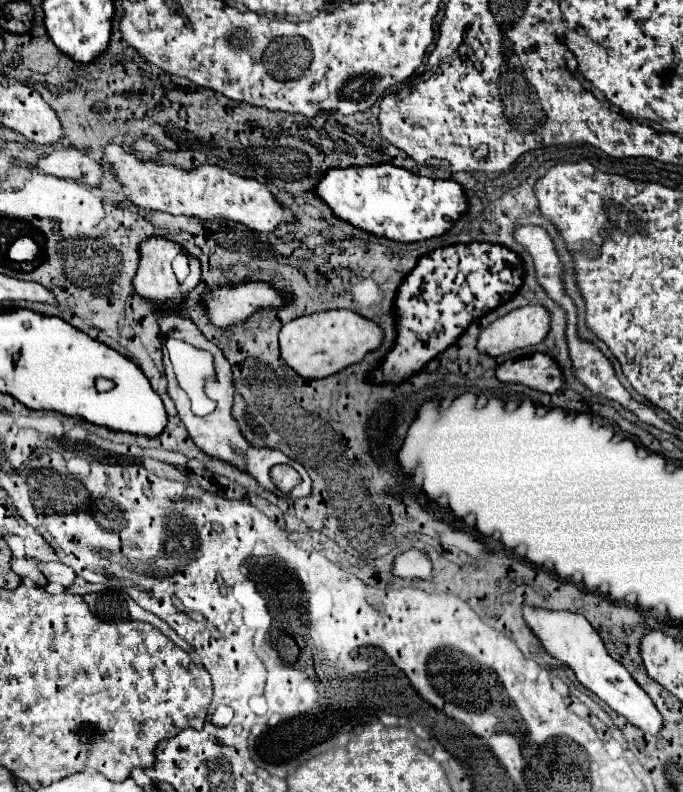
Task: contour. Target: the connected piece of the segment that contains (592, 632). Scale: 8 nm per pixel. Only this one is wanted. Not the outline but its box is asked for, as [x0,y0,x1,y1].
[524,606,664,736]

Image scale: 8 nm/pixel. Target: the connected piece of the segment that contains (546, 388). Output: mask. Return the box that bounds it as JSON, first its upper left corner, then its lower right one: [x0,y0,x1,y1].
[496,352,564,394]

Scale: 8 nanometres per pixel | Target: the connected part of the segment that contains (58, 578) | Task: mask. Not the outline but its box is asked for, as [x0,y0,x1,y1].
[40,562,76,588]

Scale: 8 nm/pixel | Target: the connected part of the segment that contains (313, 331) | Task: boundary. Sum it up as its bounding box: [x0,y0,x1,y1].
[280,310,382,380]

